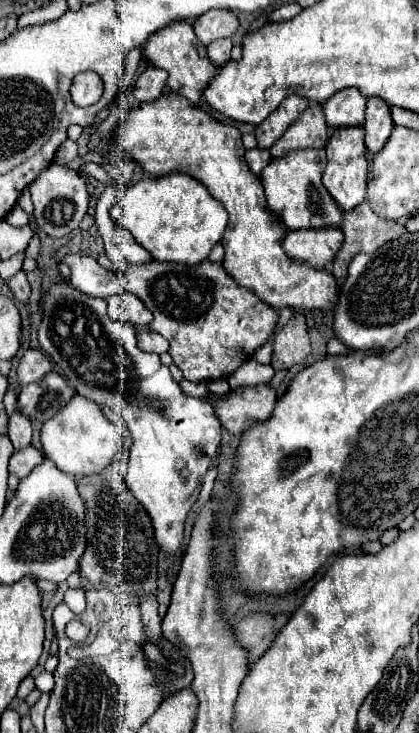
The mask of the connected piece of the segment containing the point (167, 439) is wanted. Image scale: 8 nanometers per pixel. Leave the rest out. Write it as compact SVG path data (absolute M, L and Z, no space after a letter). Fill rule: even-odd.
M59 280L45 298L45 316L39 328L39 344L53 358L59 372L71 382L79 396L97 402L101 408L110 408L123 416L127 422L133 446L129 458L129 474L127 486L137 496L137 500L145 506L151 516L151 524L155 530L155 540L159 548L179 558L185 550L185 522L193 508L189 502L195 496L205 472L211 466L211 460L217 454L221 442L221 422L215 416L215 410L209 402L185 396L179 384L171 378L169 368L159 360L157 354L141 352L137 344L135 328L125 322L115 322L107 314L107 302L103 298L91 298L77 292L69 280Z

